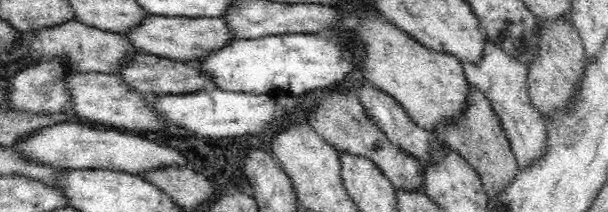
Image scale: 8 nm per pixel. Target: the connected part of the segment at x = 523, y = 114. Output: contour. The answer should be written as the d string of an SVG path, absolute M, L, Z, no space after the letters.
M492 40L485 41L482 57L478 63L462 62L467 80L478 86L478 89L492 102L492 108L501 120L518 166L520 169L525 168L548 151L546 148L548 132L542 115L539 115L530 97L527 67L517 59L511 58Z

